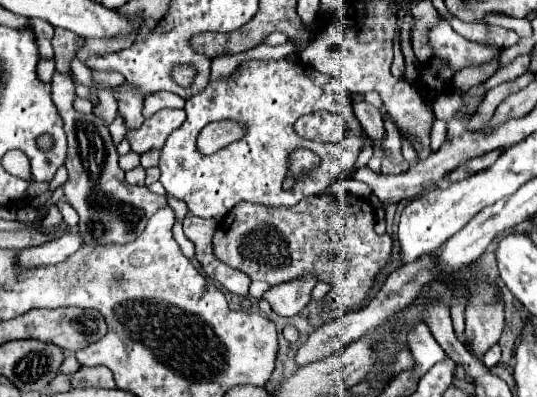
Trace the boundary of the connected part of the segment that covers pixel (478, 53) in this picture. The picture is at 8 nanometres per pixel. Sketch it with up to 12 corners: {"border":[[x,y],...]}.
{"border":[[444,17],[430,29],[434,57],[452,71],[490,63],[494,45],[464,39]]}

